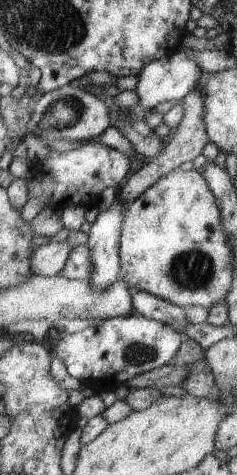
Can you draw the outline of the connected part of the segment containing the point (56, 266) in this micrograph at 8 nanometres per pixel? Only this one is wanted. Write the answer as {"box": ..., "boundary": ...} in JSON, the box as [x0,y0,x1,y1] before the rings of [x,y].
{"box":[30,241,72,276],"boundary":[[[67,241],[41,245],[32,251],[30,271],[34,276],[57,276],[65,266],[72,249]]]}

